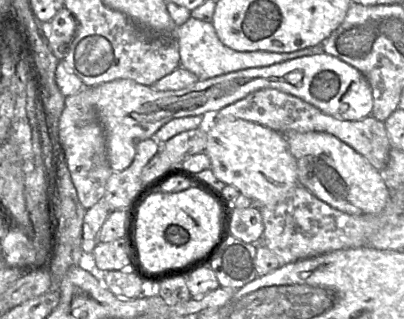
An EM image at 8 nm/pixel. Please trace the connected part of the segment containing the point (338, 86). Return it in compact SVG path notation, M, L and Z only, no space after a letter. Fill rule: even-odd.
M324 51L312 55L291 59L281 63L257 68L248 68L219 75L206 80L199 80L186 88L174 91L157 91L152 86L145 86L130 79L118 79L92 87L93 104L103 126L107 139L107 155L114 172L123 171L132 163L137 145L151 138L164 124L174 118L203 116L206 112L217 112L255 91L271 88L295 96L316 107L323 113L339 120L357 121L372 114L373 97L371 87L356 68L331 56Z

